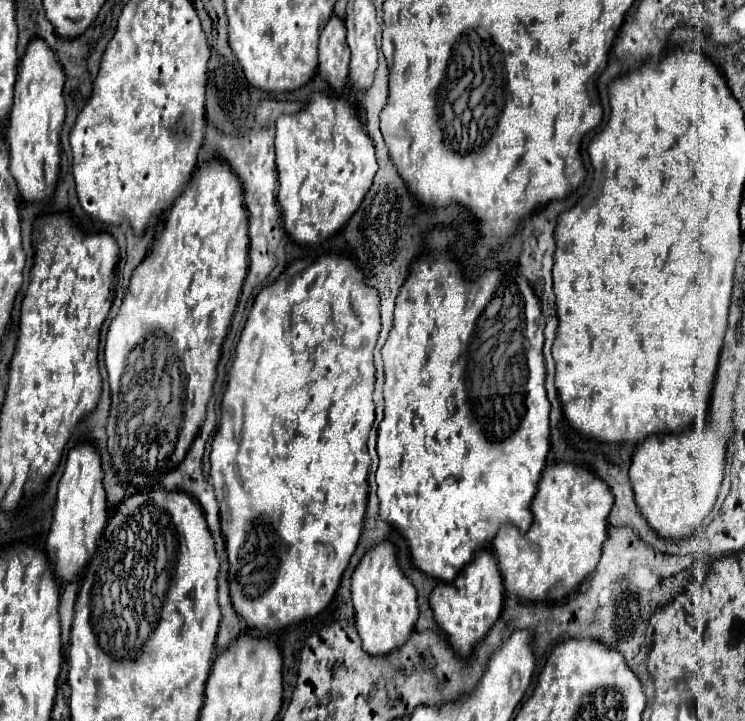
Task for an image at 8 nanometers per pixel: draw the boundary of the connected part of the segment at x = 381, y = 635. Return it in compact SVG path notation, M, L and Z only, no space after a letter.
M391 542L377 544L361 558L351 578L351 594L355 606L355 626L363 642L363 650L369 656L387 656L409 640L419 618L417 592L401 572Z

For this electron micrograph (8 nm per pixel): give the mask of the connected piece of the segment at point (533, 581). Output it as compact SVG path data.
M567 462L549 464L543 470L537 494L531 502L533 510L531 528L525 534L521 534L513 526L503 526L493 540L505 594L529 602L537 600L559 602L565 596L569 596L581 584L581 580L585 580L595 570L599 562L601 546L607 540L607 514L611 512L611 502L613 502L611 490L607 490L607 486L603 486L603 482L599 482L599 478L595 478L595 474L591 474L589 470Z

